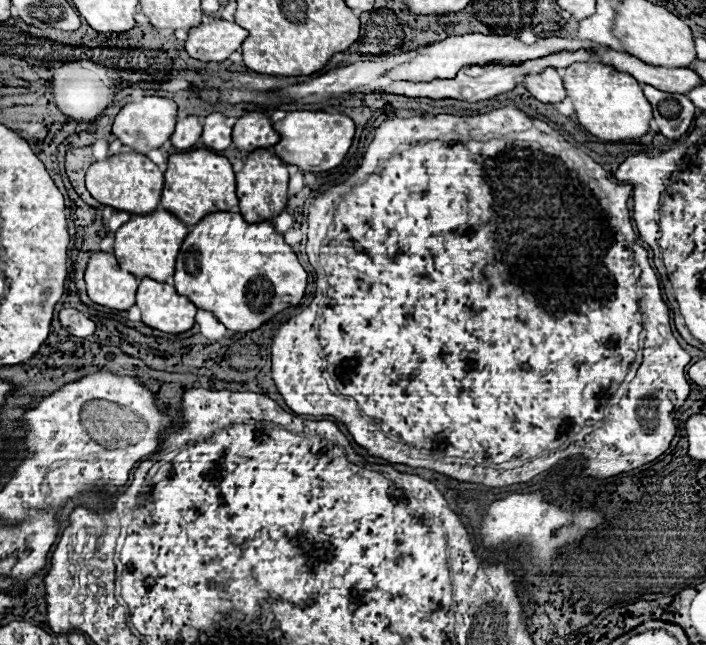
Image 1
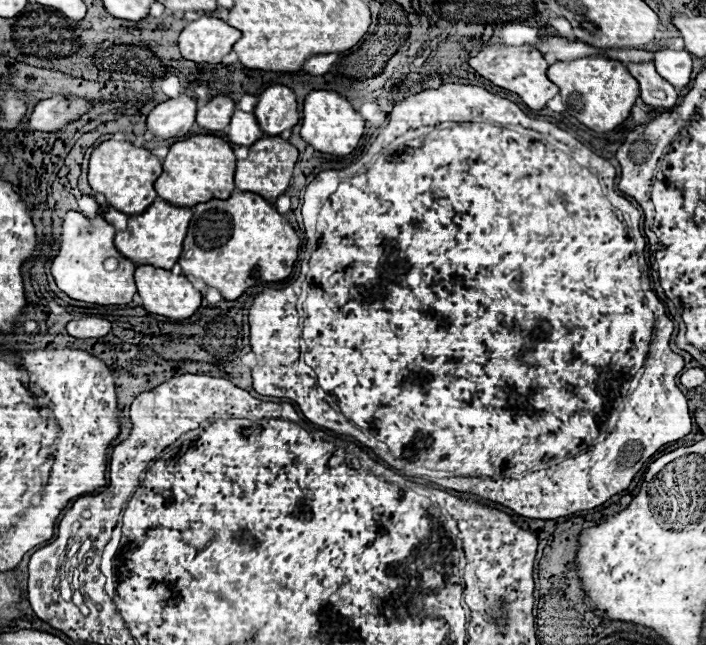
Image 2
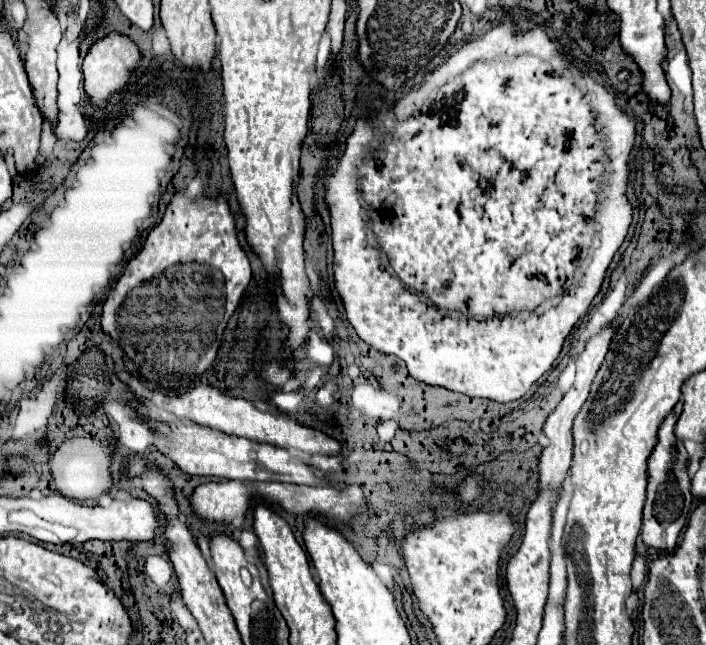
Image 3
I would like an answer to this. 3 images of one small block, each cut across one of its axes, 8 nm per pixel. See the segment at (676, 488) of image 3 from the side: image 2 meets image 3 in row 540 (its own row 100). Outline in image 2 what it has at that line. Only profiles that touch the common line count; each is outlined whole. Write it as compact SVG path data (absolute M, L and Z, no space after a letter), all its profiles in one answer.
M638 62L638 64L628 64L630 74L638 80L640 84L640 98L648 104L654 106L656 110L668 110L676 106L678 94L670 82L666 82L654 68L654 62Z

